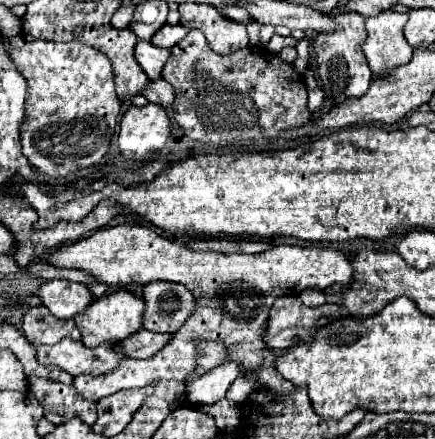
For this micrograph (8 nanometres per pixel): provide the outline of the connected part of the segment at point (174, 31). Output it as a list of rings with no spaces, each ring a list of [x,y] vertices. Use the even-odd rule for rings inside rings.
[[[164,24],[162,30],[158,30],[150,42],[152,42],[154,46],[158,46],[158,48],[172,48],[172,46],[174,46],[178,40],[182,40],[186,34],[188,34],[188,28],[182,26],[182,24],[178,24],[178,26]]]

